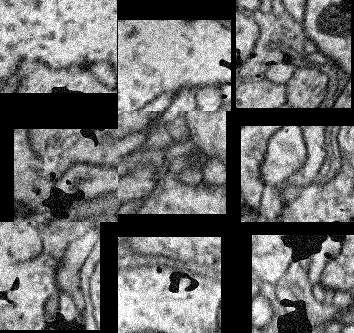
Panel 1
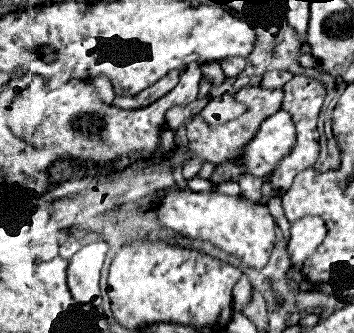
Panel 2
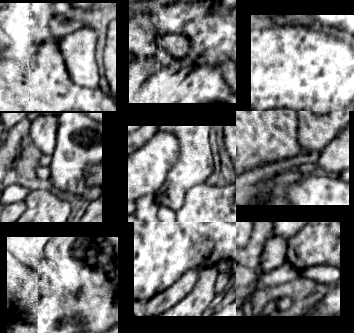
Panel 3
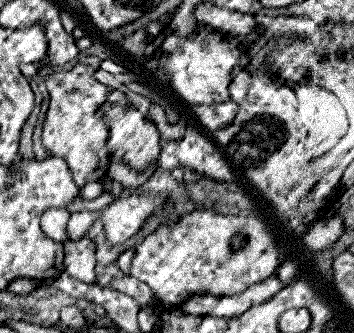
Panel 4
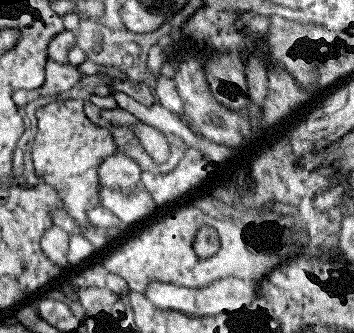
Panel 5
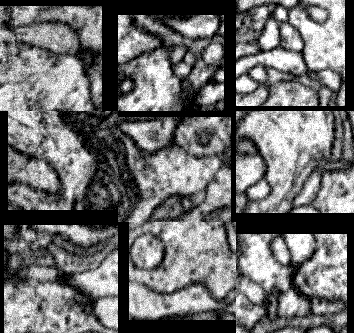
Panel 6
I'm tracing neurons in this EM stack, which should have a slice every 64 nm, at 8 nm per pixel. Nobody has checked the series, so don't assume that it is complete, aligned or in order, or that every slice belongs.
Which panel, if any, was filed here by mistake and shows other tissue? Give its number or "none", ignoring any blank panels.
none

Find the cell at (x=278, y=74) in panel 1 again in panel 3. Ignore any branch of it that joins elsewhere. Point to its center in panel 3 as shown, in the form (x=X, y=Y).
(x=15, y=193)

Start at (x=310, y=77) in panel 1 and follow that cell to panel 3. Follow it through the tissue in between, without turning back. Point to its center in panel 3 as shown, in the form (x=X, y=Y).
(x=46, y=214)

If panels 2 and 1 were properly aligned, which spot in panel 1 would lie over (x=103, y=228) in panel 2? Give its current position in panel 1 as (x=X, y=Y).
(x=85, y=224)

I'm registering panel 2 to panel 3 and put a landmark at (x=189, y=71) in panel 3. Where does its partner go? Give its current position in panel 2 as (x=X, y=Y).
(x=61, y=79)

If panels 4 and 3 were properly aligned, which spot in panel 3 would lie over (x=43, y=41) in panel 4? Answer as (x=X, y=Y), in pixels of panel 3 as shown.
(x=74, y=169)

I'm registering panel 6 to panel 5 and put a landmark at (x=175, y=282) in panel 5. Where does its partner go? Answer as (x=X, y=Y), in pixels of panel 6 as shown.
(x=176, y=291)

